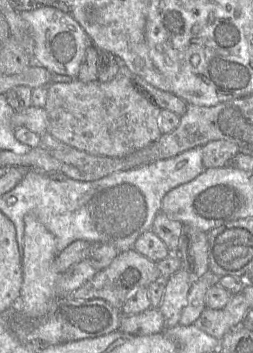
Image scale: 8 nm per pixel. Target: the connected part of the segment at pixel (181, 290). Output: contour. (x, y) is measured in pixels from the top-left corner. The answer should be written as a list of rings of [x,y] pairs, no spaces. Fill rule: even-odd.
[[[183,267],[165,281],[165,291],[159,306],[165,320],[165,328],[179,324],[191,285],[189,274]]]

